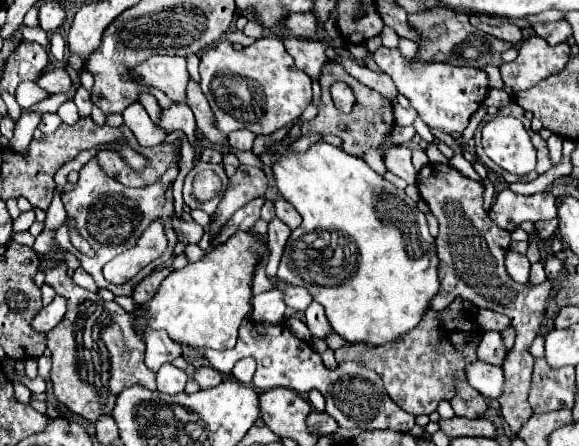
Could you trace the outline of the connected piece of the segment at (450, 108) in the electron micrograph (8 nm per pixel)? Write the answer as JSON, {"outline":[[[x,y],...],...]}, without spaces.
{"outline":[[[378,47],[374,51],[374,61],[384,73],[392,77],[398,91],[410,101],[410,105],[418,111],[422,121],[430,129],[438,129],[448,135],[466,129],[470,117],[478,111],[482,101],[486,99],[486,93],[490,87],[488,75],[482,69],[452,67],[448,63],[424,63],[422,65],[416,59],[412,59],[412,63],[408,65],[398,49]]]}

